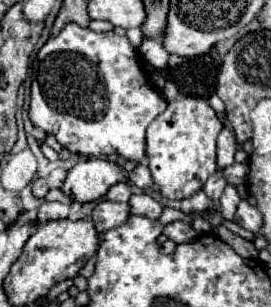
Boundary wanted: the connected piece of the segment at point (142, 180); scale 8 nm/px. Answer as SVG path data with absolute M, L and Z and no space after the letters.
M140 164L138 168L134 168L134 170L128 174L128 180L130 180L130 184L134 184L134 186L138 186L138 188L144 188L144 190L154 188L152 174L150 174L148 166L142 166L142 164Z

